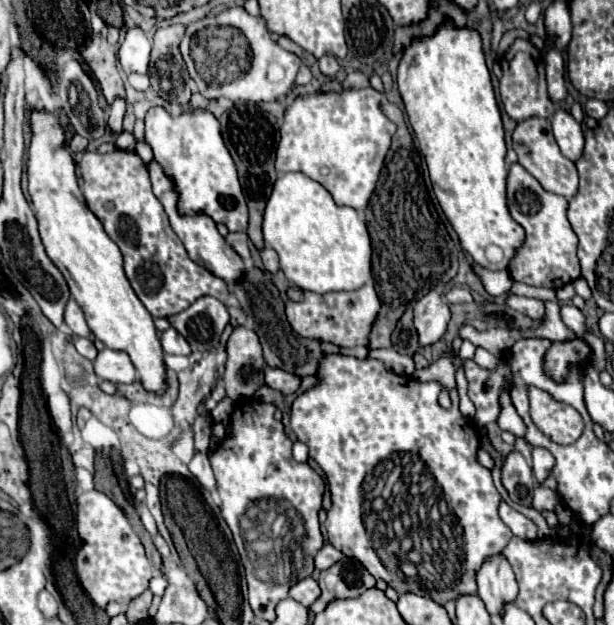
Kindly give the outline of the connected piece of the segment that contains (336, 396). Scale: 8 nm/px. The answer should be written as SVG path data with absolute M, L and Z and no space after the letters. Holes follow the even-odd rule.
M325 354L319 362L317 384L299 394L291 406L291 428L299 442L309 446L309 456L321 466L331 492L331 510L325 528L329 542L349 558L359 560L369 574L383 578L397 594L413 592L431 596L437 604L477 594L475 574L485 560L499 554L511 530L499 518L501 496L493 486L491 472L477 460L479 432L477 426L459 412L459 396L453 388L451 408L439 404L439 382L419 382L413 376L395 374L381 360L355 358L345 354ZM387 452L419 452L437 484L443 488L451 512L463 526L465 560L457 570L427 570L407 576L401 570L389 570L375 552L363 524L361 484L367 472L387 458ZM423 576L427 578L423 588Z

